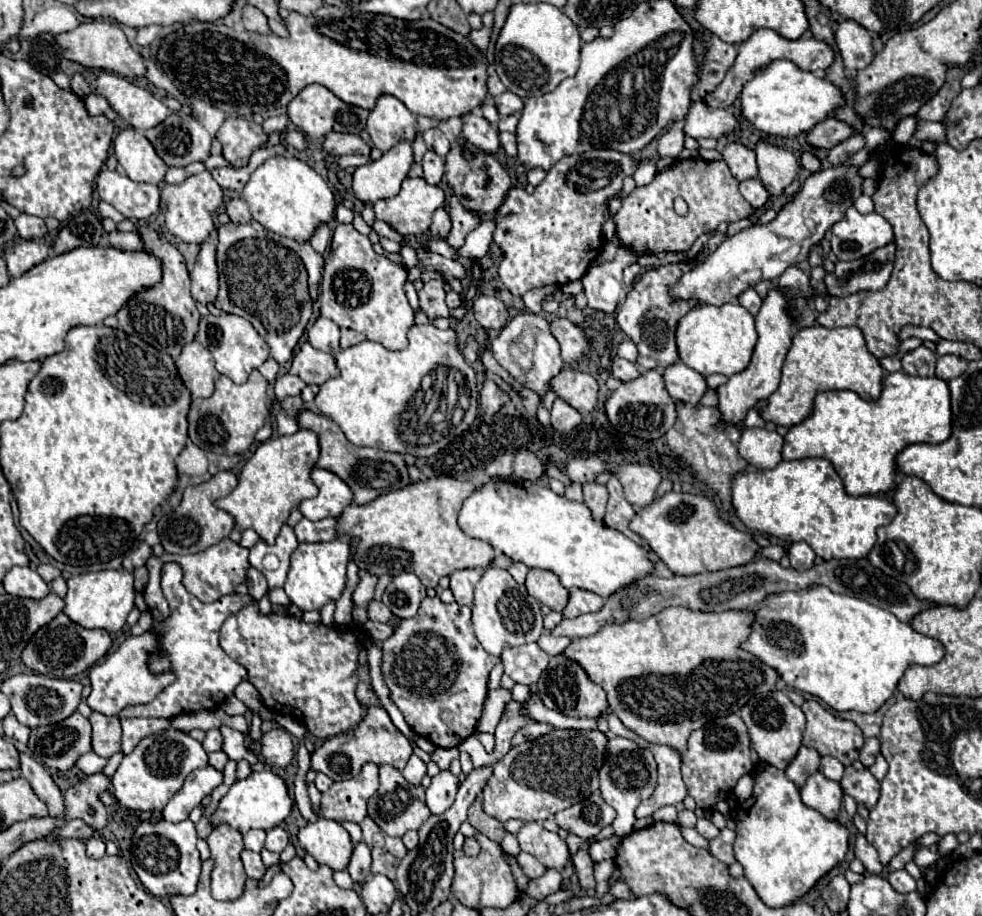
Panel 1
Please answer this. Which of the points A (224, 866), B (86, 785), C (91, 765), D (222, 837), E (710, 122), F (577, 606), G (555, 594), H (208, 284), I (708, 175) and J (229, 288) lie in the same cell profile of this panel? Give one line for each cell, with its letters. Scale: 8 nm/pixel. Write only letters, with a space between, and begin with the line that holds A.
A D
B
C
E
F
G
H
I
J

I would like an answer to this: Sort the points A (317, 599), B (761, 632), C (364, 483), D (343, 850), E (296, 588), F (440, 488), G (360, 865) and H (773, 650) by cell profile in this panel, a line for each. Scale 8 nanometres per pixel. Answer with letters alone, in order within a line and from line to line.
A E
B H
C
D
F
G

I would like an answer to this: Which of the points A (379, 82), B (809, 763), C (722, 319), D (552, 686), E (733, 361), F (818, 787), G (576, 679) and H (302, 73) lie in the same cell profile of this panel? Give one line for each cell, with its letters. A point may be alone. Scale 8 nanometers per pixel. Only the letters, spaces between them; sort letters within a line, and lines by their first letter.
A H
B
C E
D G
F

